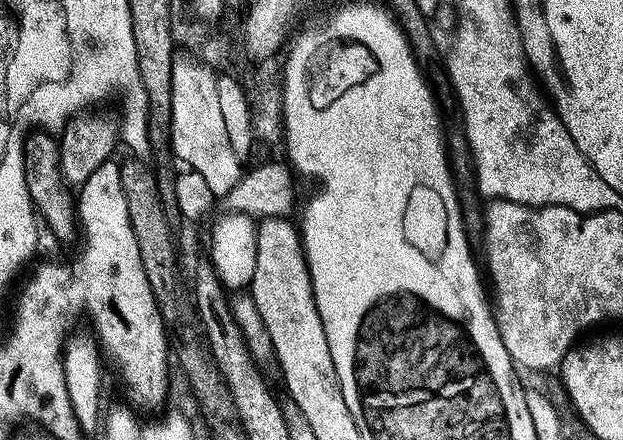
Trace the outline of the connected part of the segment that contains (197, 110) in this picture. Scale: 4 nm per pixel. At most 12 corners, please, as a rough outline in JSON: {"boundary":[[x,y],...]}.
{"boundary":[[172,65],[170,146],[215,197],[245,172],[233,153],[217,75]]}

